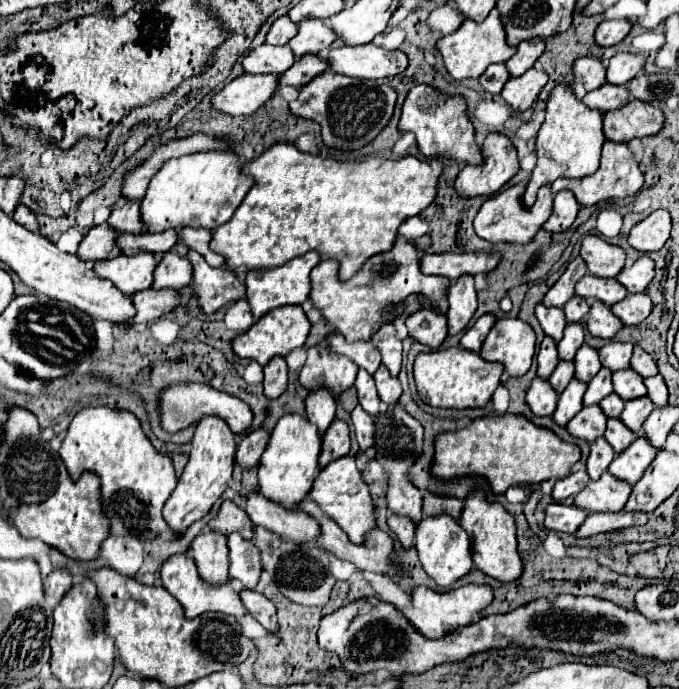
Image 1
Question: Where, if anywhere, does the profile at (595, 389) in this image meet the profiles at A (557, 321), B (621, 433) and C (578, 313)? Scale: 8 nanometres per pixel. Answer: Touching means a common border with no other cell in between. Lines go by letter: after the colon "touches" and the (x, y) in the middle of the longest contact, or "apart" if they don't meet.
A: apart
B: apart
C: apart

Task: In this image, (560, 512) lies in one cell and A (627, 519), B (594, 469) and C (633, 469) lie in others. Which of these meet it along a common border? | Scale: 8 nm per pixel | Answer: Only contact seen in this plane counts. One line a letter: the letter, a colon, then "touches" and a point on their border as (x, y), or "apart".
A: touches (581, 524)
B: apart
C: apart

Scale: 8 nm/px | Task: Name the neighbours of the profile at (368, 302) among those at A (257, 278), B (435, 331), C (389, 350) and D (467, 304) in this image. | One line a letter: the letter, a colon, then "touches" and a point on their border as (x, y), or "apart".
A: touches (309, 277)
B: touches (435, 307)
C: touches (378, 327)
D: touches (447, 298)

